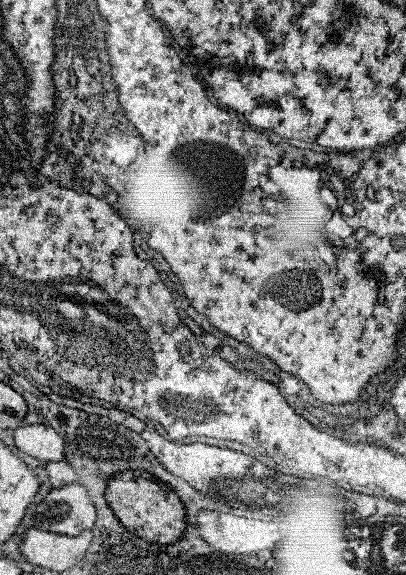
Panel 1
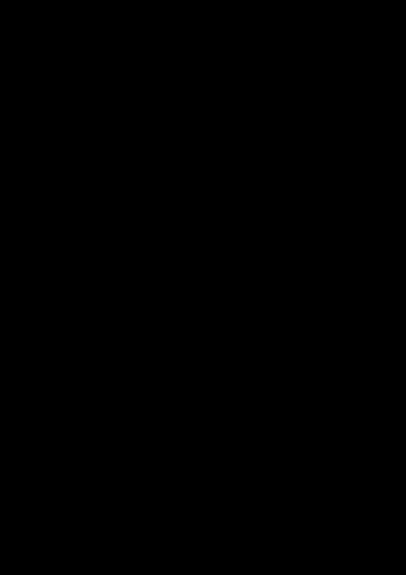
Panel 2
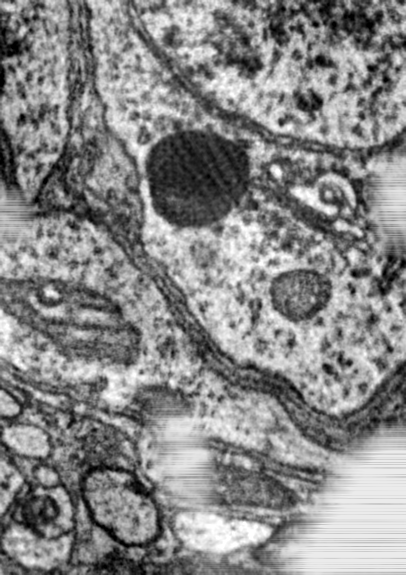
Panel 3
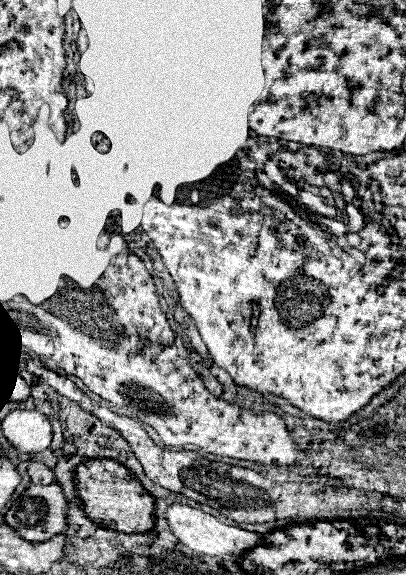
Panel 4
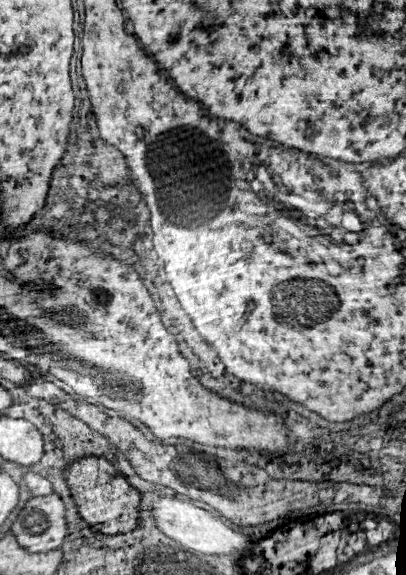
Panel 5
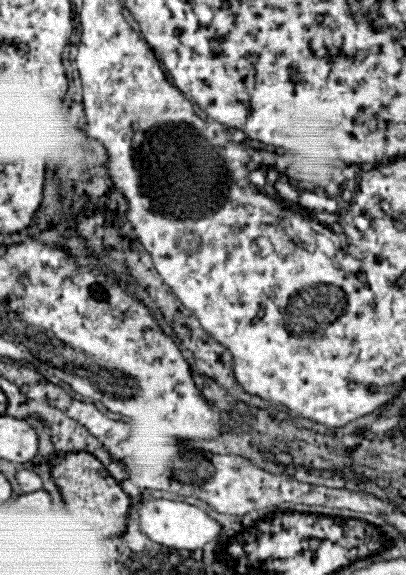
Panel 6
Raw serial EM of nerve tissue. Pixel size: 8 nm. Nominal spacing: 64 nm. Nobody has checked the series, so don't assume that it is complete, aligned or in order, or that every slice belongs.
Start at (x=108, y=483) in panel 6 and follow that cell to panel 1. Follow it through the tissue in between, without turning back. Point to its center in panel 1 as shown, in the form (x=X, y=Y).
(x=150, y=509)

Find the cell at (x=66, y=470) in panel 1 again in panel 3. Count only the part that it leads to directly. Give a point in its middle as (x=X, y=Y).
(x=48, y=476)

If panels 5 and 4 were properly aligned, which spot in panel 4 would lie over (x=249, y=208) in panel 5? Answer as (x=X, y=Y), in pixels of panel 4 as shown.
(x=259, y=198)

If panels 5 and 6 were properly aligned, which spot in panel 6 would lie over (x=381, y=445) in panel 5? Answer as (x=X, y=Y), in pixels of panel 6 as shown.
(x=378, y=450)

